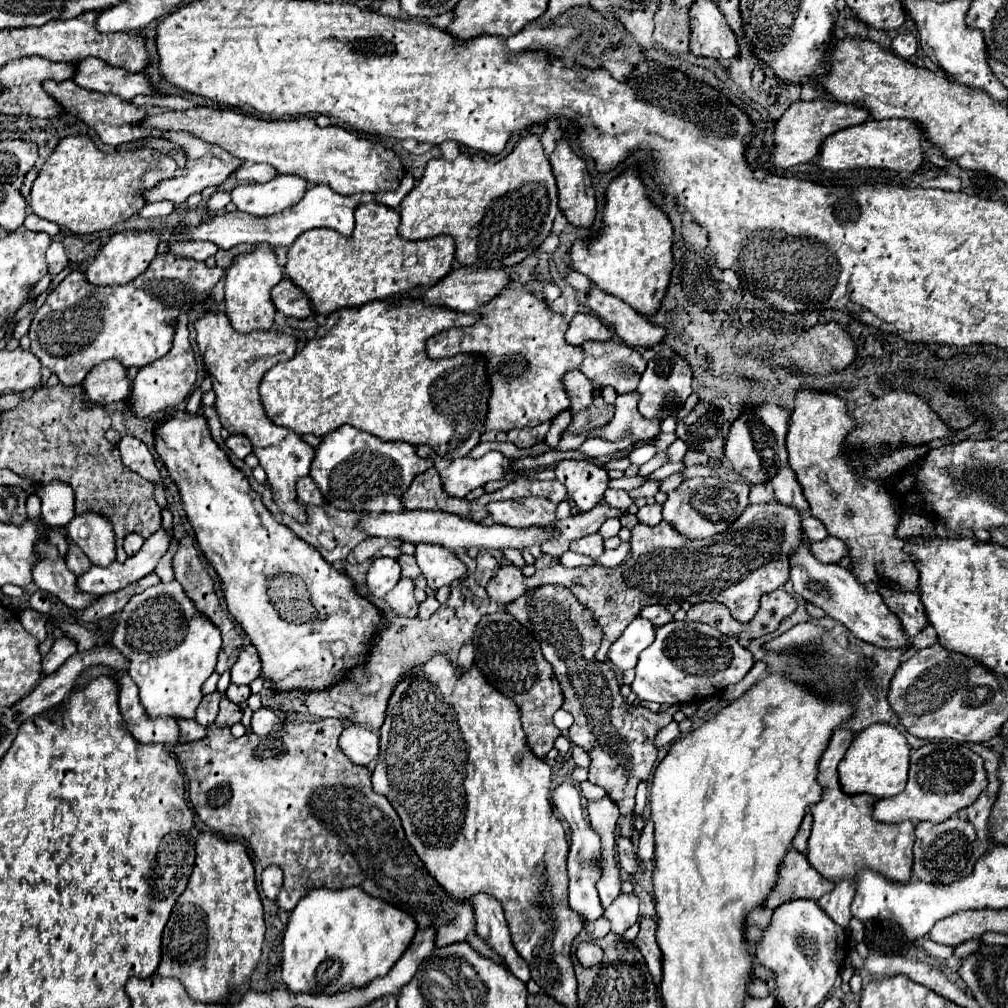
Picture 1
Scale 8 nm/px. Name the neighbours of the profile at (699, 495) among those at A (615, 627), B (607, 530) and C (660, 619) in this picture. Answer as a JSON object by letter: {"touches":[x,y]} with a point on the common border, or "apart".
{"A":{"touches":[705,538]},"B":"apart","C":"apart"}

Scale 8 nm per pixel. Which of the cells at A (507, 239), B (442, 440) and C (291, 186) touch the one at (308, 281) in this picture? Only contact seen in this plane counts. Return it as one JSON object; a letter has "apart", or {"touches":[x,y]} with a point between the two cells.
{"A":{"touches":[424,238]},"B":{"touches":[361,304]},"C":"apart"}

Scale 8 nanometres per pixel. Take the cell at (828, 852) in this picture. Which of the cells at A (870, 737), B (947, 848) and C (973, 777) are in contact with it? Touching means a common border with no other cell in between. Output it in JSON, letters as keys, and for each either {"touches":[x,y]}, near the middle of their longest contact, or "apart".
{"A":{"touches":[838,777]},"B":{"touches":[912,851]},"C":{"touches":[886,821]}}

